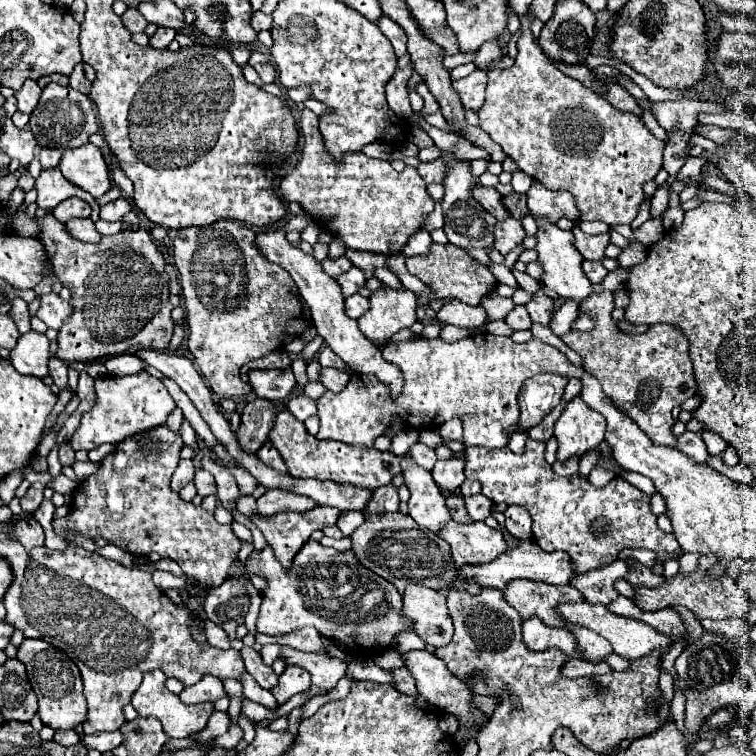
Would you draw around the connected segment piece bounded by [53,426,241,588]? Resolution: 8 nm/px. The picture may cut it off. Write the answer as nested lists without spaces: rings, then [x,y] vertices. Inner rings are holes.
[[[157,426],[145,434],[159,434],[159,444],[147,446],[145,438],[141,436],[133,436],[117,444],[117,452],[105,456],[101,460],[101,468],[73,490],[71,512],[65,518],[53,520],[53,532],[59,538],[67,538],[71,532],[87,536],[91,540],[105,538],[107,542],[117,544],[133,556],[147,556],[149,552],[157,552],[161,558],[175,560],[181,570],[189,578],[197,580],[201,586],[217,588],[229,576],[229,568],[237,558],[241,542],[233,534],[231,526],[219,524],[211,512],[203,510],[201,506],[195,506],[193,502],[185,502],[179,492],[171,490],[171,474],[177,468],[179,450],[183,448],[181,436],[175,436],[167,426]]]

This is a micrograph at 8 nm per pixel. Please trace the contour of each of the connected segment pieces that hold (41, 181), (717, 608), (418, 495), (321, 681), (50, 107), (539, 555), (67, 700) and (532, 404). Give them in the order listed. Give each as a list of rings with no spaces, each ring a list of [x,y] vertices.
[[[59,168],[43,170],[43,172],[39,174],[39,178],[35,180],[35,190],[37,190],[37,206],[39,206],[39,208],[53,210],[53,208],[55,208],[59,202],[63,202],[65,198],[77,196],[77,198],[83,198],[85,202],[91,204],[91,220],[96,223],[100,219],[100,206],[95,202],[95,198],[93,198],[89,192],[85,192],[85,190],[73,186],[71,182],[67,182],[67,180],[63,178],[63,174],[61,174]]]
[[[709,554],[709,558],[701,558],[699,560],[699,568],[697,572],[693,572],[691,576],[681,576],[677,574],[675,578],[665,580],[665,586],[657,586],[657,588],[635,588],[637,598],[635,604],[643,610],[661,610],[665,606],[683,606],[689,608],[696,617],[701,619],[723,620],[723,618],[743,618],[749,612],[751,600],[749,596],[739,588],[739,584],[731,578],[705,578],[705,572],[709,570],[709,566],[713,566],[713,562],[717,562],[717,558],[713,558],[713,554]]]
[[[407,452],[401,458],[401,468],[403,468],[405,484],[411,490],[409,514],[421,528],[427,528],[437,534],[437,530],[441,528],[441,522],[447,522],[451,518],[451,514],[445,506],[443,492],[433,482],[431,472],[421,468],[413,460],[411,452]]]
[[[285,646],[281,654],[287,656],[287,664],[297,664],[305,668],[311,674],[311,684],[319,686],[321,690],[335,688],[339,678],[343,678],[347,672],[347,660],[329,658],[321,654],[307,654],[289,646]]]
[[[51,82],[43,88],[39,104],[31,112],[29,130],[33,132],[39,146],[67,150],[67,148],[79,148],[87,144],[89,134],[97,132],[99,124],[97,124],[97,116],[93,110],[93,102],[89,100],[87,94],[81,94],[69,86],[65,88],[65,86]]]
[[[531,540],[521,542],[519,546],[503,552],[501,556],[497,556],[493,562],[485,564],[485,566],[463,566],[461,574],[463,574],[461,576],[463,582],[467,578],[473,578],[481,586],[489,586],[489,588],[503,588],[513,578],[531,578],[531,580],[543,580],[549,584],[571,584],[571,580],[577,576],[573,570],[573,560],[569,558],[569,554],[545,552],[537,544],[533,544]]]
[[[23,640],[19,646],[17,658],[27,666],[29,682],[39,698],[39,716],[43,724],[61,730],[61,728],[75,728],[85,720],[87,714],[87,702],[83,696],[83,682],[81,672],[75,666],[75,662],[59,648],[43,642],[43,640]]]
[[[537,374],[529,378],[521,390],[521,418],[517,430],[537,426],[563,398],[569,378],[561,374]]]

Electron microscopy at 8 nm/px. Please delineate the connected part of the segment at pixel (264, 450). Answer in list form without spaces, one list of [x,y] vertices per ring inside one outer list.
[[[267,440],[259,450],[257,450],[257,456],[265,462],[265,464],[269,464],[269,466],[273,466],[275,470],[281,470],[281,472],[287,472],[287,466],[285,466],[285,462],[283,462],[283,458],[281,458],[281,454],[277,452],[277,448],[273,446],[273,442],[271,440]]]

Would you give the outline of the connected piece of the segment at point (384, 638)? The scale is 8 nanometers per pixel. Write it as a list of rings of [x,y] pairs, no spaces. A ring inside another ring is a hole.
[[[309,538],[295,554],[291,570],[285,570],[273,550],[265,546],[259,552],[251,552],[245,560],[245,570],[263,576],[267,582],[267,588],[261,592],[263,602],[257,618],[257,630],[263,634],[281,636],[313,626],[325,638],[347,648],[377,652],[389,648],[397,634],[413,630],[413,622],[403,616],[403,596],[391,582],[363,568],[353,550],[339,552]],[[371,610],[375,610],[373,616],[367,616]]]

